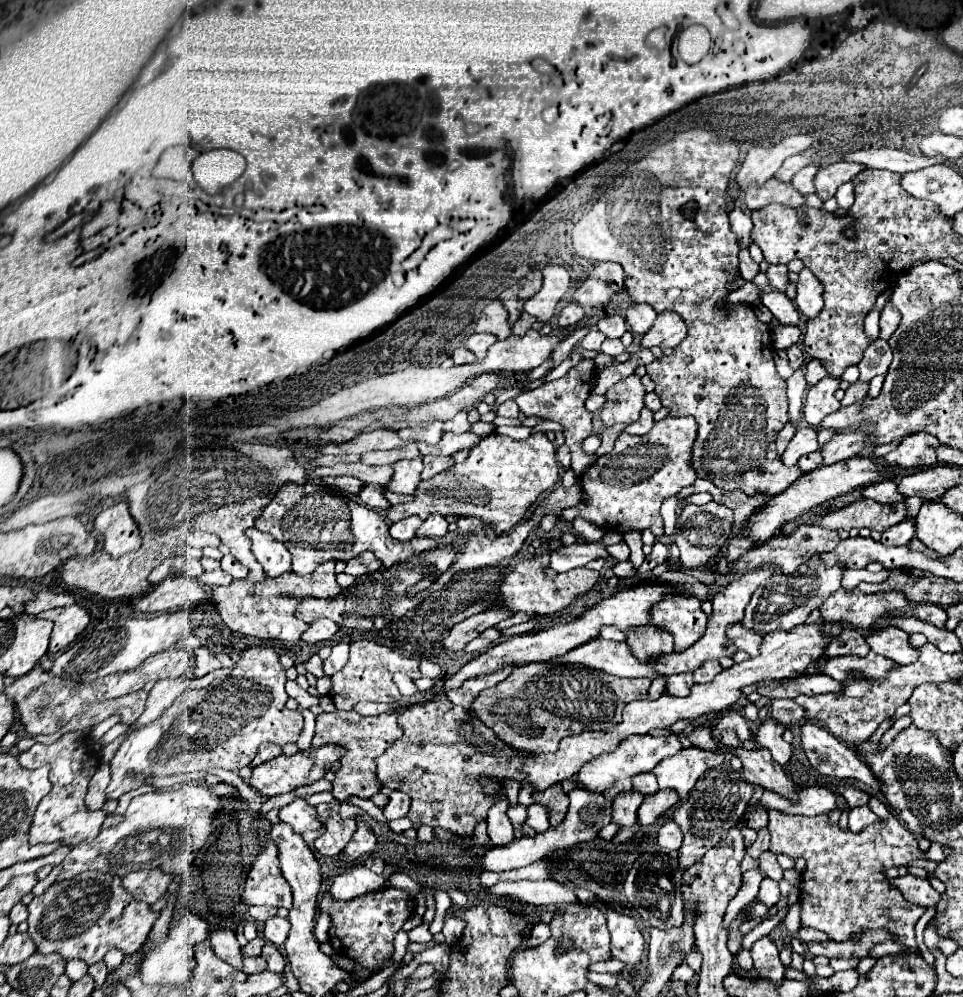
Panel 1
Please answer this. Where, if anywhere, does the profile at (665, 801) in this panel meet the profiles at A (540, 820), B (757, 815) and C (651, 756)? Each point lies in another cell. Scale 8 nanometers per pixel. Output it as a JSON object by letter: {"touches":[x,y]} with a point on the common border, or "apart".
{"A":"apart","B":"apart","C":"apart"}

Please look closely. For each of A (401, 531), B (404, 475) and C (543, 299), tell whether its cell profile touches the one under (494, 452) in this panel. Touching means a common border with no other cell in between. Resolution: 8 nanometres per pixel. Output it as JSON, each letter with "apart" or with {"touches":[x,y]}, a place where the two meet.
{"A":{"touches":[408,516]},"B":{"touches":[416,486]},"C":"apart"}

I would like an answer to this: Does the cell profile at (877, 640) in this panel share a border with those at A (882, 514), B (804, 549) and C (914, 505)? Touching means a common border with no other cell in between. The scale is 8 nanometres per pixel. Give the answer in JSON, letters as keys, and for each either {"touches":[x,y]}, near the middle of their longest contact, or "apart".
{"A":"apart","B":"apart","C":"apart"}

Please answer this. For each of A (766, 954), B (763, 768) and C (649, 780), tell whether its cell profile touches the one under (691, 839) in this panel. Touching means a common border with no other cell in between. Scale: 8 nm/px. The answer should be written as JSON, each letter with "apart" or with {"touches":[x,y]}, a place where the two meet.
{"A":"apart","B":{"touches":[748,782]},"C":"apart"}

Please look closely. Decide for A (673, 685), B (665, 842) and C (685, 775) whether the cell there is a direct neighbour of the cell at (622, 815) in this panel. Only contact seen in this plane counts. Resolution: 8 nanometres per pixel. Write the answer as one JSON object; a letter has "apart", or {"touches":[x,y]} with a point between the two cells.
{"A":"apart","B":"apart","C":"apart"}

